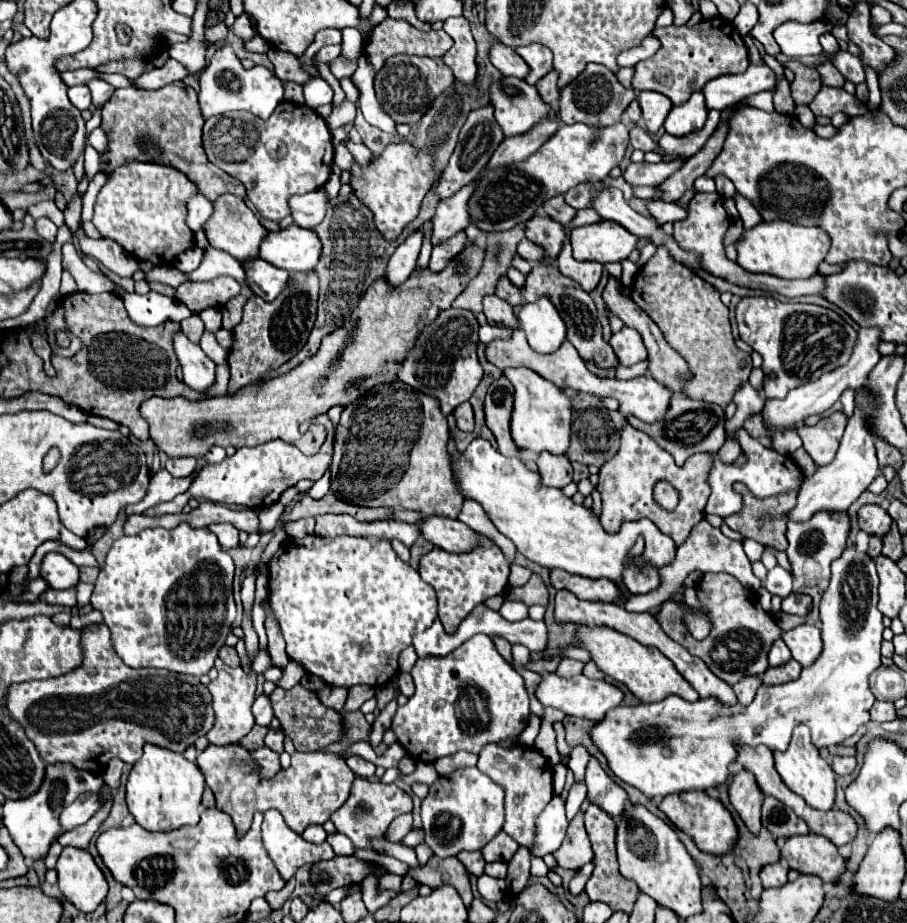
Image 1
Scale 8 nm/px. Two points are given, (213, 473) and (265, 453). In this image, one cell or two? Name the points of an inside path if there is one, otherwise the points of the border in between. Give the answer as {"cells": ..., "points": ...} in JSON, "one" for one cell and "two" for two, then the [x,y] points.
{"cells":"one","points":[[219,482],[236,484],[255,480]]}

